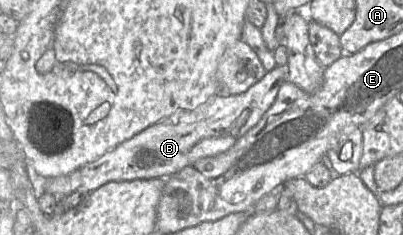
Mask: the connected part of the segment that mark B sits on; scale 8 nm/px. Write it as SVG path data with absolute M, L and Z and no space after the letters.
M276 65L241 94L212 95L194 109L179 111L151 125L95 161L71 173L47 178L42 182L44 193L52 194L59 200L75 191L90 193L109 182L168 178L200 159L221 154L261 120L285 81L287 67Z

